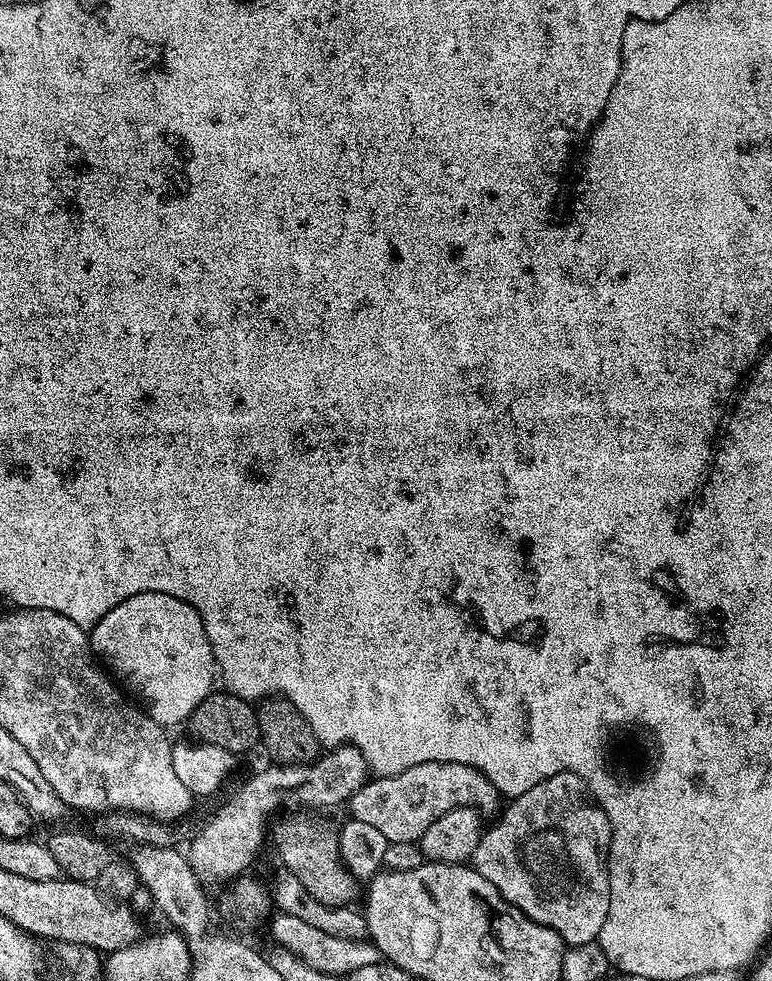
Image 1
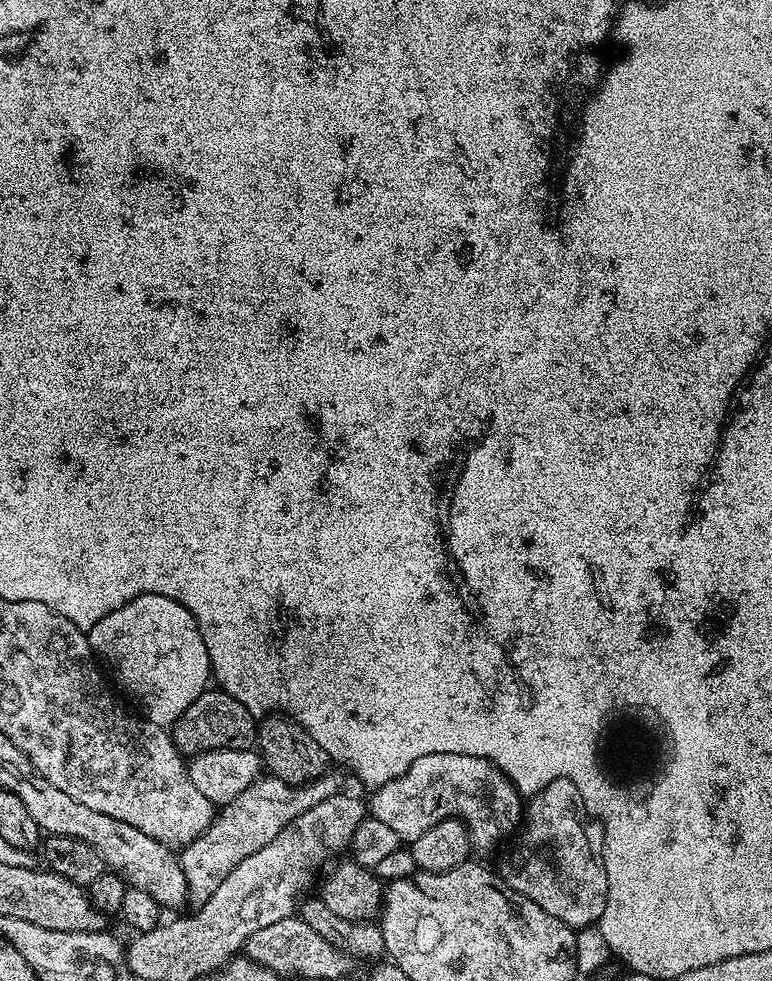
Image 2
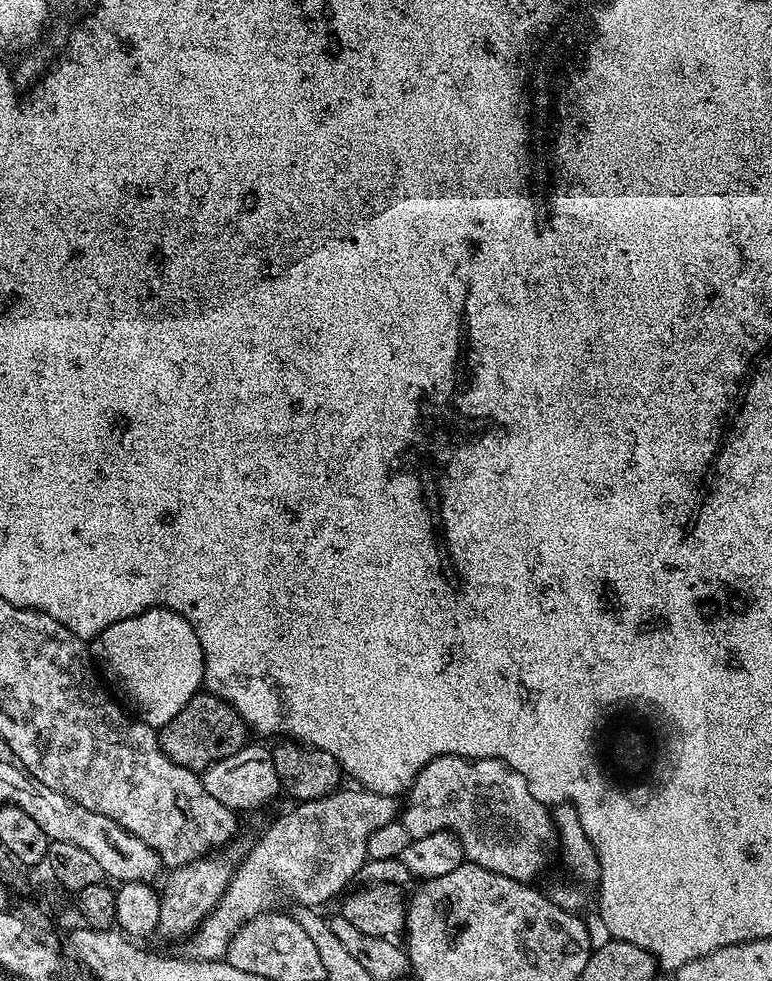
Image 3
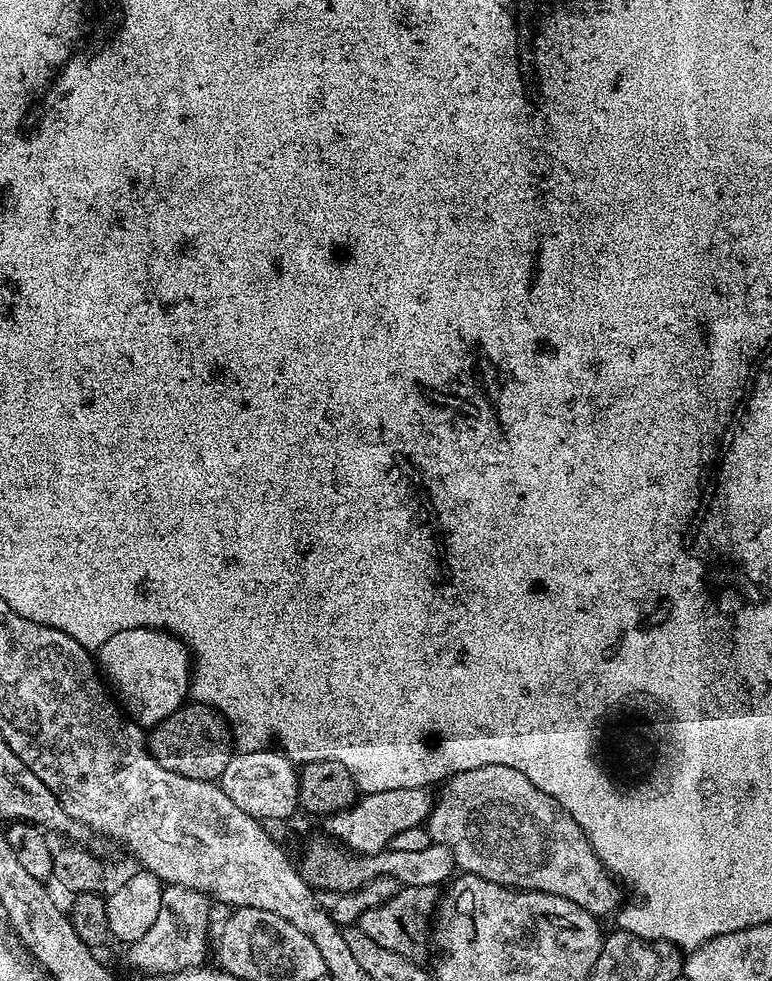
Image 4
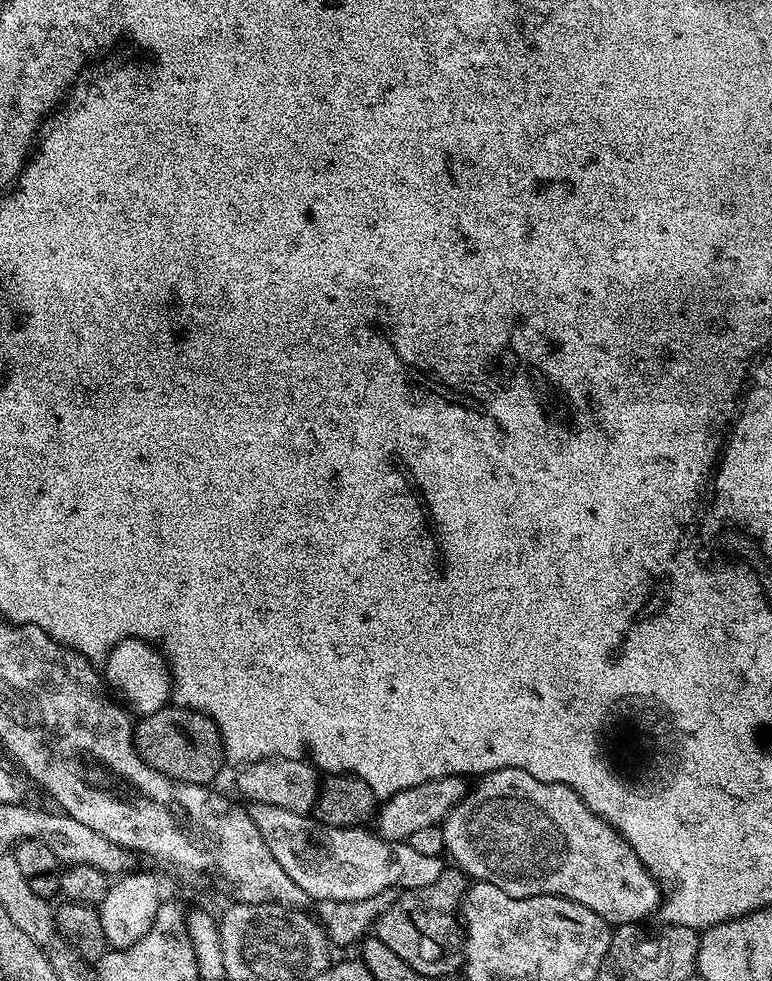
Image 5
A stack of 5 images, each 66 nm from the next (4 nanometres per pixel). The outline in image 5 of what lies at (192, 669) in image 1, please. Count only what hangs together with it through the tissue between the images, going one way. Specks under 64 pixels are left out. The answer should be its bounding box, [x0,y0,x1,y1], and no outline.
[102,640,172,717]

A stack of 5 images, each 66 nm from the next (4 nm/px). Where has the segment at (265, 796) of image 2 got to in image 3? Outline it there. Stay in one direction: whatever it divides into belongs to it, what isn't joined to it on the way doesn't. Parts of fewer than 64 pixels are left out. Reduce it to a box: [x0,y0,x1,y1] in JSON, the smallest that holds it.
[159,850,234,938]

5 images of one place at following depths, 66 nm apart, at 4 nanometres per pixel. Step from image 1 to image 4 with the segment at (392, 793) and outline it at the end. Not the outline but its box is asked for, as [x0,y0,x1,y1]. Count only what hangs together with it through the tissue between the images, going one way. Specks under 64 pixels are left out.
[426,766,621,918]

